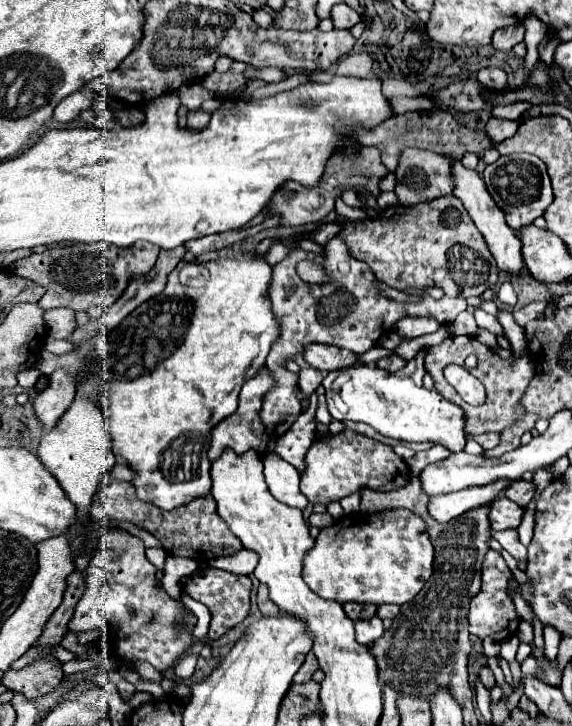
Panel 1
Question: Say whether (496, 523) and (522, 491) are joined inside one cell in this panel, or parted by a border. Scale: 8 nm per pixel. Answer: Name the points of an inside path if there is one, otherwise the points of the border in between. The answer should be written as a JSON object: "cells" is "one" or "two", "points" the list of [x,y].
{"cells":"two","points":[[503,495],[507,497],[507,499],[510,499],[511,501],[517,503],[519,507],[525,509]]}

